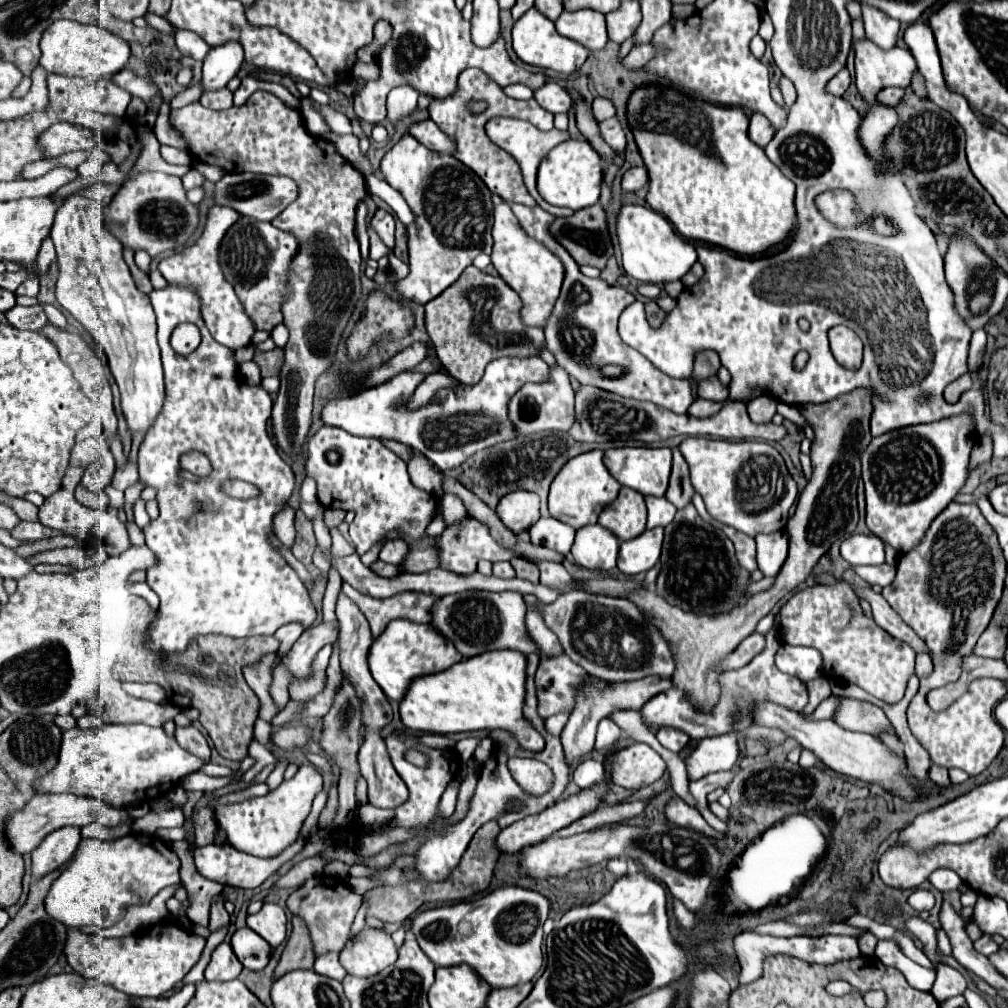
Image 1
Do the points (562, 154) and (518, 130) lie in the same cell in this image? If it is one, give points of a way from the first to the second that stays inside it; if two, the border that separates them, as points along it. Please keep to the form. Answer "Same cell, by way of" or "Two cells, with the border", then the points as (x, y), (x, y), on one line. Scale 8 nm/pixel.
Two cells, with the border (571, 139), (558, 144), (542, 160), (537, 173), (537, 189), (540, 196), (546, 202), (574, 211)

